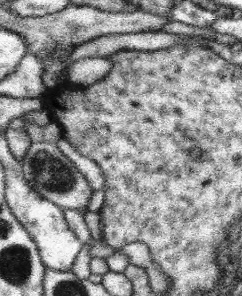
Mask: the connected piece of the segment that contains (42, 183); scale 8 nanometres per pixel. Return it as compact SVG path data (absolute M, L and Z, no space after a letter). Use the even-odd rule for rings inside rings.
M48 141L32 142L25 156L20 160L23 175L31 189L42 198L46 198L61 209L88 211L89 198L95 192L89 181L77 170L77 167L57 148L55 143Z

